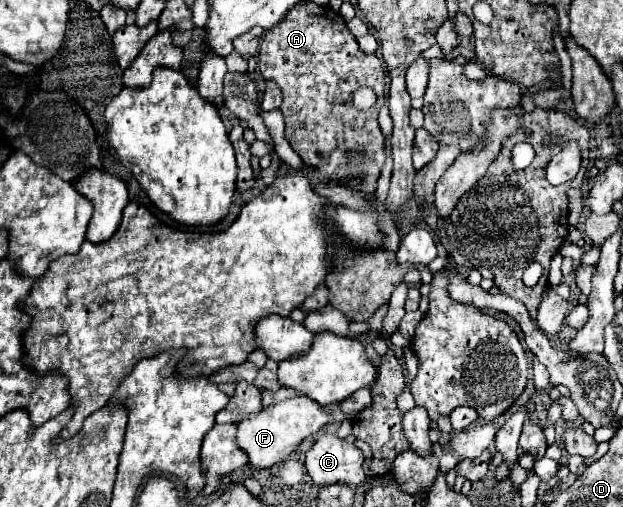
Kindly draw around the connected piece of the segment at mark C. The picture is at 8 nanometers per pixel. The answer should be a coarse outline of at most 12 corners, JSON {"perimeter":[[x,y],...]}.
{"perimeter":[[332,432],[306,452],[316,486],[366,482],[362,452]]}

